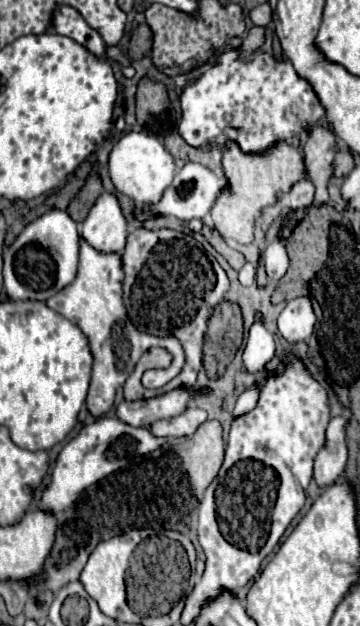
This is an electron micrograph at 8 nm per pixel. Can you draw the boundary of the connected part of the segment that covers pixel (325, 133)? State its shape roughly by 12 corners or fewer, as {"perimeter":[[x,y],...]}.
{"perimeter":[[314,126],[304,146],[314,204],[330,200],[336,134]]}

